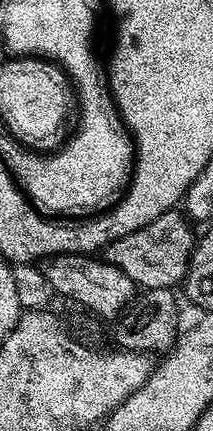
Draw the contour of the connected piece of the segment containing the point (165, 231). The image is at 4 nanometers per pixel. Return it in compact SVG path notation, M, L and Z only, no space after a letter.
M175 209L166 211L149 225L123 235L111 243L110 260L121 269L121 273L125 273L125 277L129 277L140 288L174 288L187 278L187 266L191 260L191 252L195 250L197 235L196 232L191 232L192 224L188 216L183 213L178 215L177 212Z

